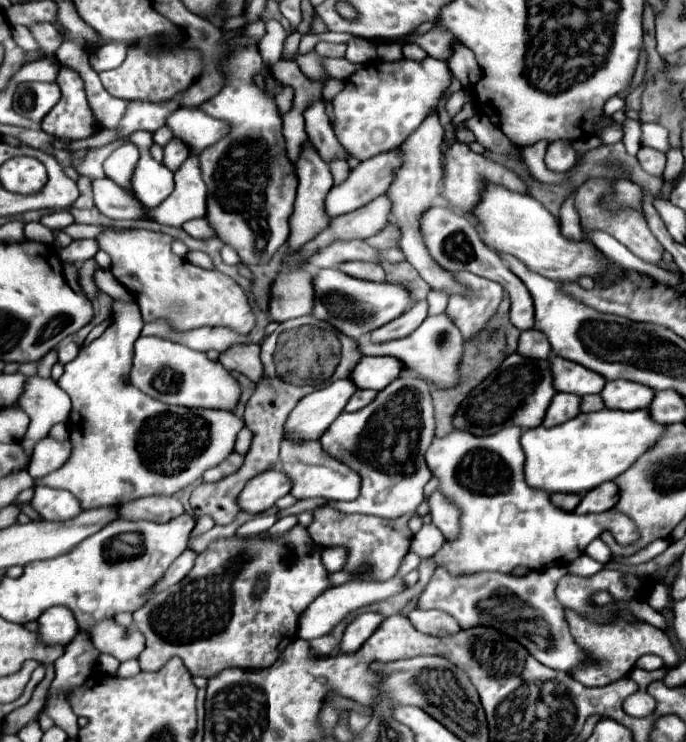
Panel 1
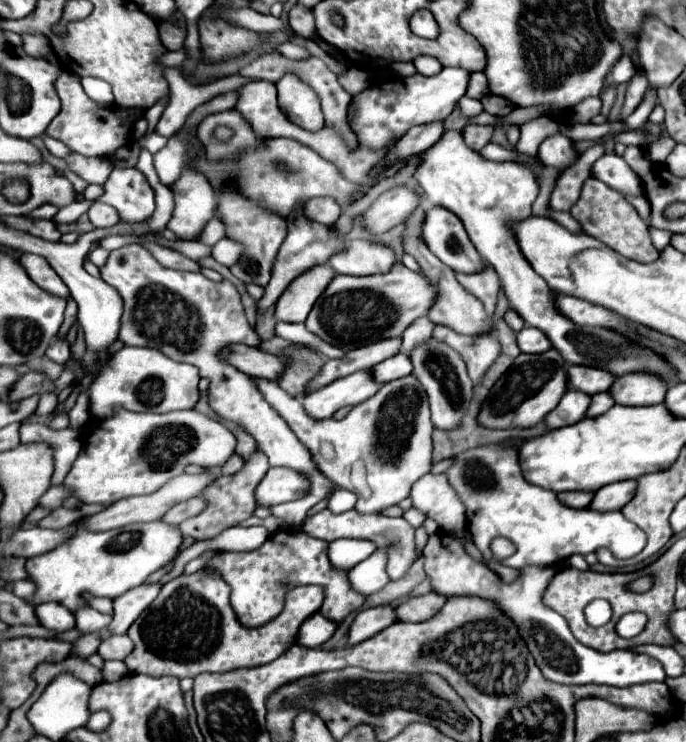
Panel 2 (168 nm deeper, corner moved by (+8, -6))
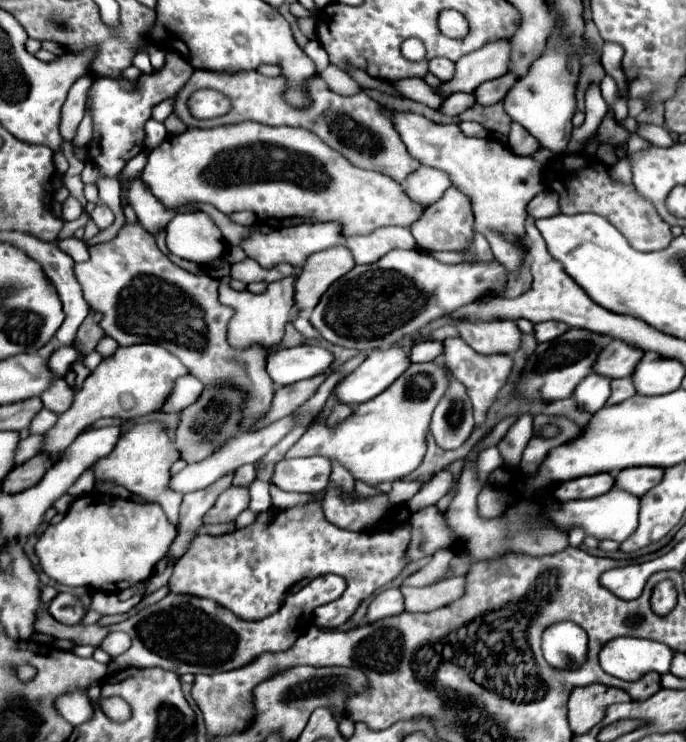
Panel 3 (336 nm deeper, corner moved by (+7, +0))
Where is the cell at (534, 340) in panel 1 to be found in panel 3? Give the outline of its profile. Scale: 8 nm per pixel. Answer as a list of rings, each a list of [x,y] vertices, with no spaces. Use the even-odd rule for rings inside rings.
[[[548,321],[548,323],[536,323],[534,325],[534,337],[538,343],[544,341],[552,341],[556,337],[560,337],[566,331],[564,323],[556,323],[556,321]]]

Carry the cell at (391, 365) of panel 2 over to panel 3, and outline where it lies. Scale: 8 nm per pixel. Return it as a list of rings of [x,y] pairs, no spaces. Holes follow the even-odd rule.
[[[422,341],[410,349],[408,359],[412,363],[424,363],[424,361],[434,361],[440,355],[442,355],[442,343],[440,341]]]

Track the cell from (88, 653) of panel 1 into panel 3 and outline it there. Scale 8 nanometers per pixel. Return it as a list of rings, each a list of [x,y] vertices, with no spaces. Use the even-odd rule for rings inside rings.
[[[76,689],[76,691],[70,691],[70,693],[64,693],[60,695],[56,701],[54,701],[54,709],[60,717],[64,717],[70,725],[80,725],[80,723],[86,723],[92,719],[94,715],[94,707],[92,707],[92,701],[86,693],[86,689]]]

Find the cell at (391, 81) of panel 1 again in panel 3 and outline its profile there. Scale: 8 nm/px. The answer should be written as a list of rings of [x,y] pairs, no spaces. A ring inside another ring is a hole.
[[[498,41],[488,43],[480,51],[468,53],[456,61],[454,77],[444,81],[434,91],[440,97],[450,97],[452,93],[472,93],[482,81],[496,79],[506,73],[506,65],[510,59],[510,43]]]

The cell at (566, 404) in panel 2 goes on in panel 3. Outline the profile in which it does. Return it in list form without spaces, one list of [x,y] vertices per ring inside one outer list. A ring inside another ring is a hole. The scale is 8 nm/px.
[[[590,373],[576,387],[572,399],[580,411],[592,415],[606,405],[608,395],[610,395],[610,379],[604,379],[602,375],[596,375],[596,373]]]

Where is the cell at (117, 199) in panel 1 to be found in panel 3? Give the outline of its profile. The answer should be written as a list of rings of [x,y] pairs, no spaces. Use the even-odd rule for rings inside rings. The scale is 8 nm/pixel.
[[[98,203],[96,209],[90,213],[90,217],[92,217],[92,221],[98,225],[98,229],[106,229],[106,227],[112,225],[112,221],[114,221],[112,211],[110,211],[104,203]]]

